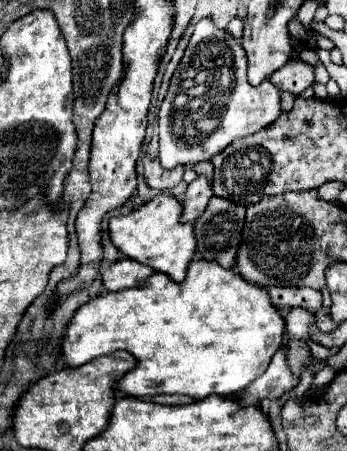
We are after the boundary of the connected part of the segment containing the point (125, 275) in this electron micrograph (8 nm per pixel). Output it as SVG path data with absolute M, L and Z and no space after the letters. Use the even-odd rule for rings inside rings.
M121 258L115 266L111 266L105 274L103 274L103 286L109 292L117 292L117 290L125 290L125 288L133 288L133 284L141 284L143 280L147 280L155 270L151 266L139 264L131 258Z

